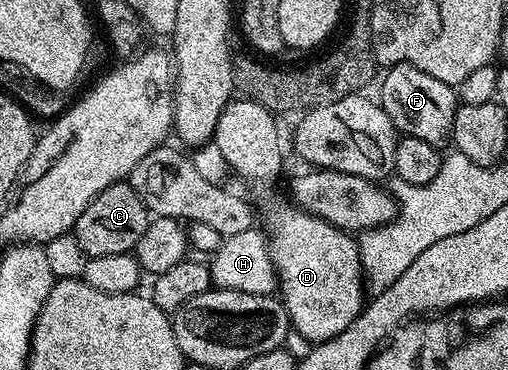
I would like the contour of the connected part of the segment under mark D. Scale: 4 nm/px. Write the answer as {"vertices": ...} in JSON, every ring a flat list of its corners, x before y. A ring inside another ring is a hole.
{"vertices":[[269,197,259,205,260,216,261,213,265,216,263,229,268,234,273,266,277,269,279,300,285,306,292,332,303,335,310,343,329,341,339,335,339,331,347,331,367,304,365,275,361,272,357,242,346,230,311,215,294,205,292,200,282,197]]}

